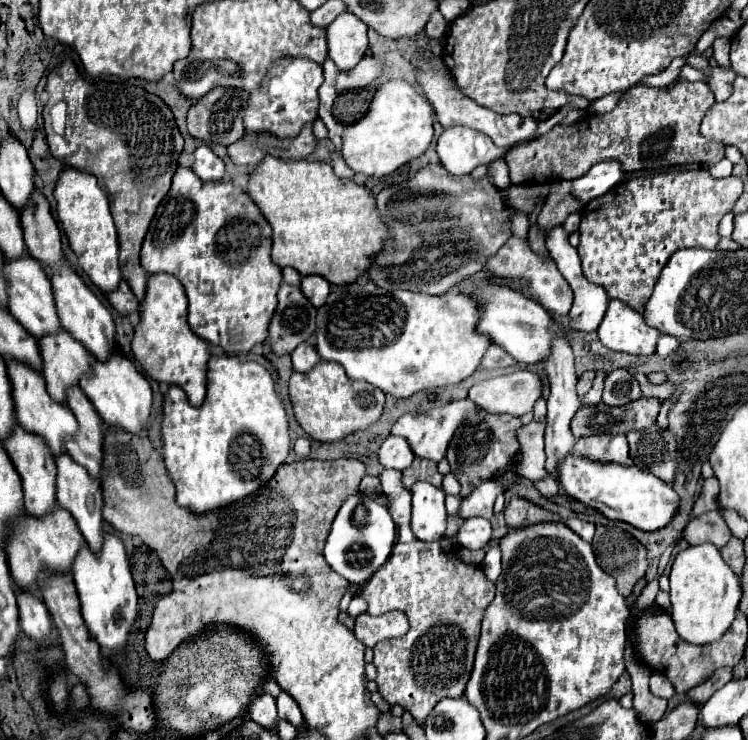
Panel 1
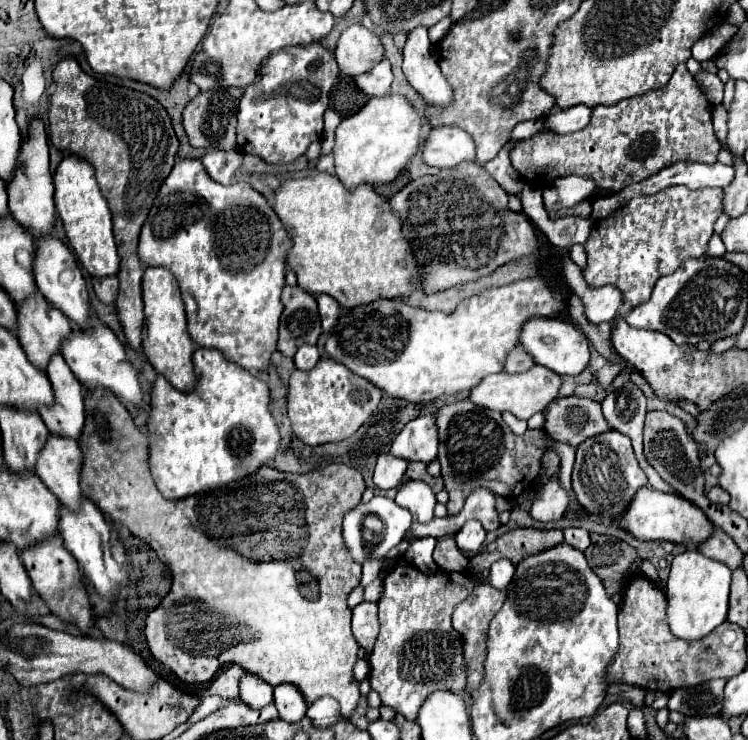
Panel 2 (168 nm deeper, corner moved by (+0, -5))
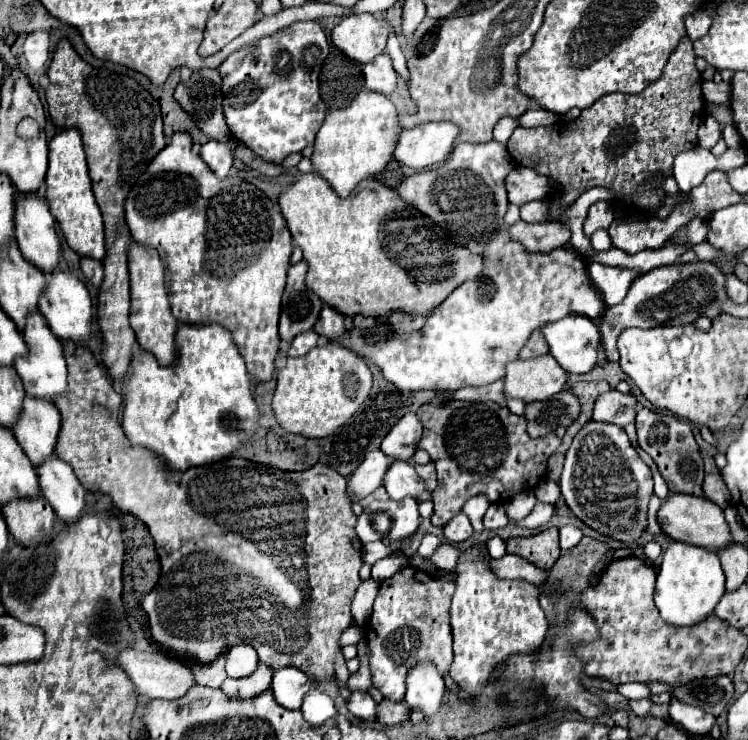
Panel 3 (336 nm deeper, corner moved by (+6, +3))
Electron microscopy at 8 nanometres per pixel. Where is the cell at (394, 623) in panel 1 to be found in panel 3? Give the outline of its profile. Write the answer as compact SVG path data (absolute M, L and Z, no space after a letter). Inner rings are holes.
M374 579L362 581L360 587L356 589L356 595L352 599L352 617L358 627L366 625L366 621L372 613L372 603L374 603L376 593L378 593L378 581L374 581Z

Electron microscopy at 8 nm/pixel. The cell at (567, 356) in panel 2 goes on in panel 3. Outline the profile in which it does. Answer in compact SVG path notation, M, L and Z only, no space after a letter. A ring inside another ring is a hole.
M568 315L564 319L540 327L550 347L550 355L568 373L588 373L596 365L596 347L600 331L584 315Z

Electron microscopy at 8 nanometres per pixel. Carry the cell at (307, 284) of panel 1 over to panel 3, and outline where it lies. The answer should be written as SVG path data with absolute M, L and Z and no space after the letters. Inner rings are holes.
M322 305L320 317L314 325L314 331L318 335L324 335L328 339L336 339L346 331L346 321L344 315L340 315L336 309L332 309L330 305Z

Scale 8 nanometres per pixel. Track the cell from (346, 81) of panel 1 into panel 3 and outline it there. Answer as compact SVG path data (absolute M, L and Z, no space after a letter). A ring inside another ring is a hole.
M380 53L374 61L364 65L364 79L370 91L390 95L396 89L396 71L386 53Z

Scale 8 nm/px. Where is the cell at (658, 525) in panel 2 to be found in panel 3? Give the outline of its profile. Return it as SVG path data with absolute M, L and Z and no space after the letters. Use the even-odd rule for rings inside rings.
M680 493L668 495L658 509L658 523L668 537L672 537L676 541L688 541L690 545L700 545L700 547L706 547L712 551L722 549L724 545L728 545L732 541L728 523L724 519L724 511L716 503L708 501L706 497L680 495Z

